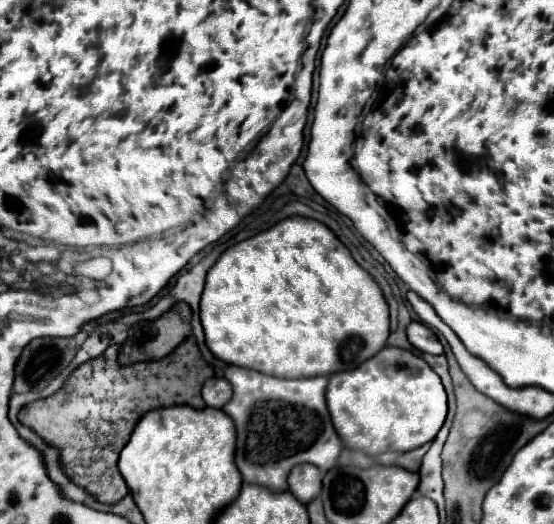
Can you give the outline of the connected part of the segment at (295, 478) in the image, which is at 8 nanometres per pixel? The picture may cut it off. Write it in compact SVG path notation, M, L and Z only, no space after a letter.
M299 465L289 475L289 491L303 505L311 503L321 489L321 471L315 465Z

